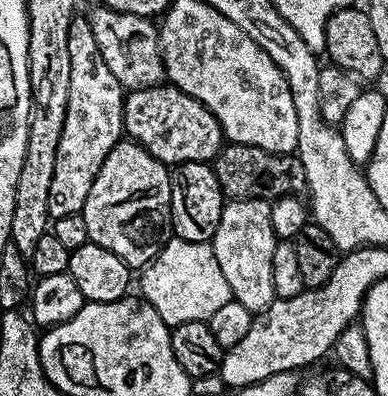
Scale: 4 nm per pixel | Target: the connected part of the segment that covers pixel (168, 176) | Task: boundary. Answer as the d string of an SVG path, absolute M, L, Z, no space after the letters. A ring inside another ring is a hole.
M122 141L107 153L107 161L103 161L103 169L99 169L99 177L95 177L95 185L91 185L91 193L87 193L87 201L81 210L83 221L87 221L89 242L103 245L103 249L111 249L115 257L119 257L131 269L144 269L152 263L155 256L165 246L167 237L173 235L173 218L171 217L171 181L173 176L166 164L159 162L147 149L138 143Z

